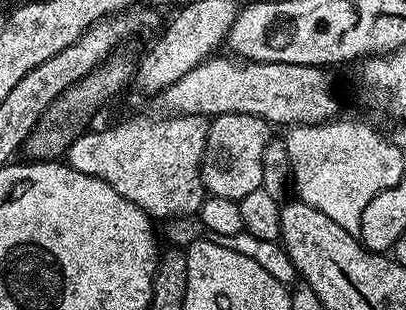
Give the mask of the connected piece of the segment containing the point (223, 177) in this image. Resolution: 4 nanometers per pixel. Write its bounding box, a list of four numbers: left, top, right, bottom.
[203,113,273,200]

